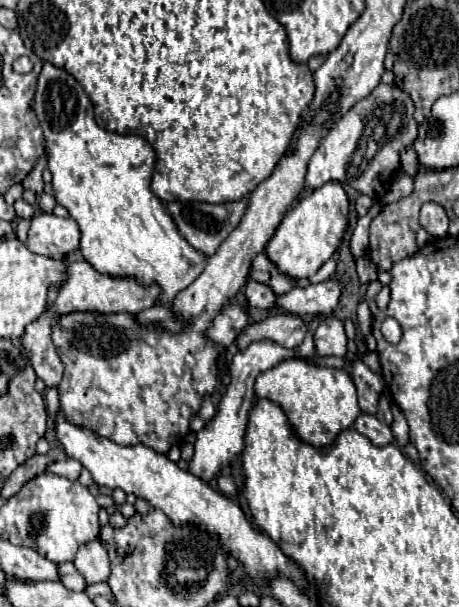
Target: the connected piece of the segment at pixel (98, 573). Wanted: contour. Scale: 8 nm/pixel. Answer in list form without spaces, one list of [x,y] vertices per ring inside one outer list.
[[[98,539],[80,545],[74,565],[86,583],[100,583],[106,581],[110,575],[110,561],[106,549]]]

